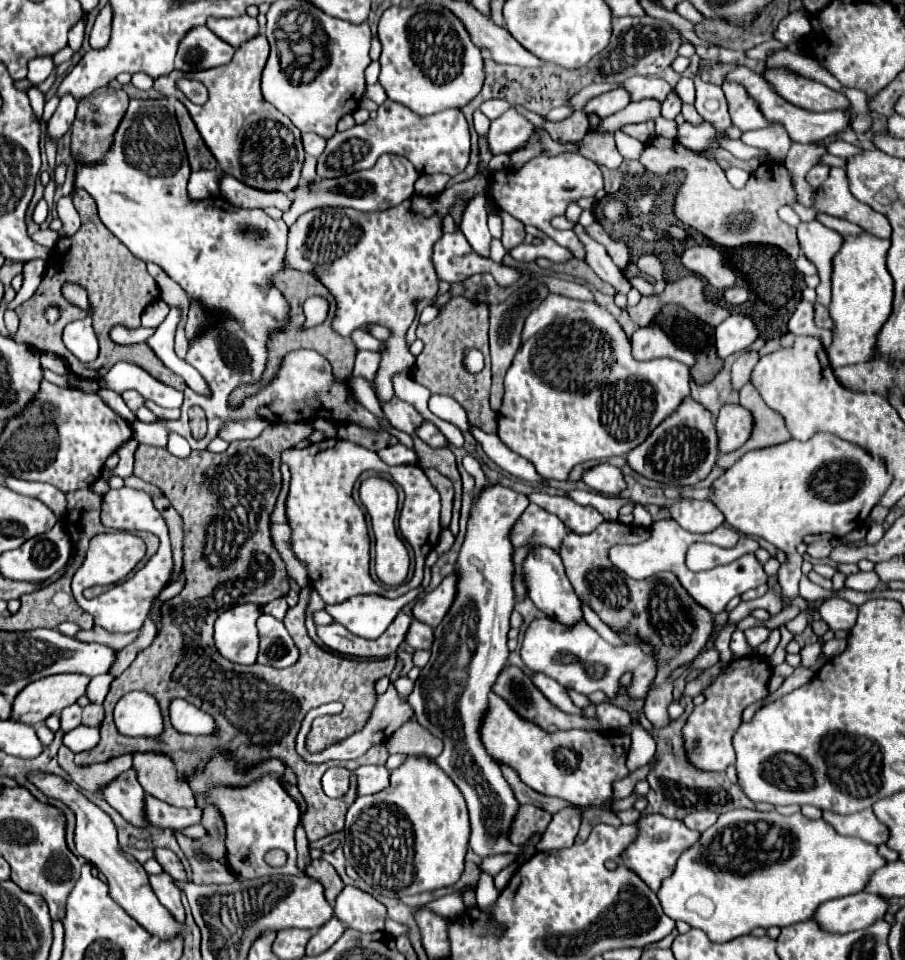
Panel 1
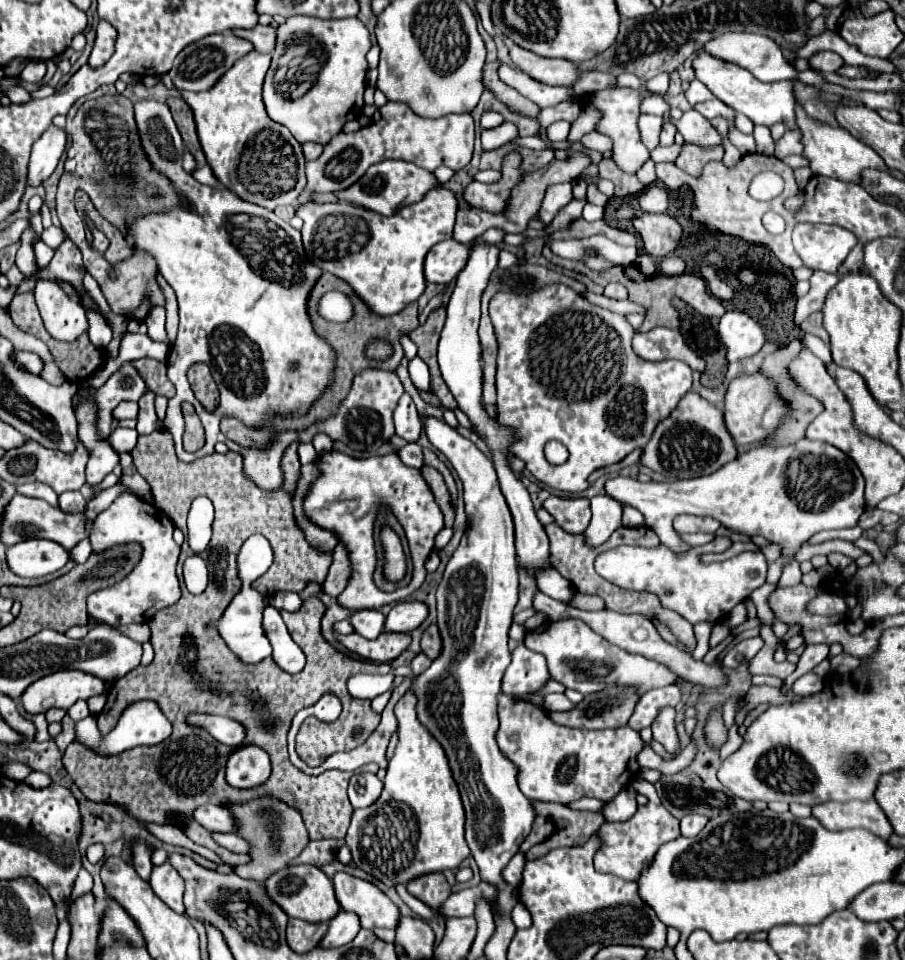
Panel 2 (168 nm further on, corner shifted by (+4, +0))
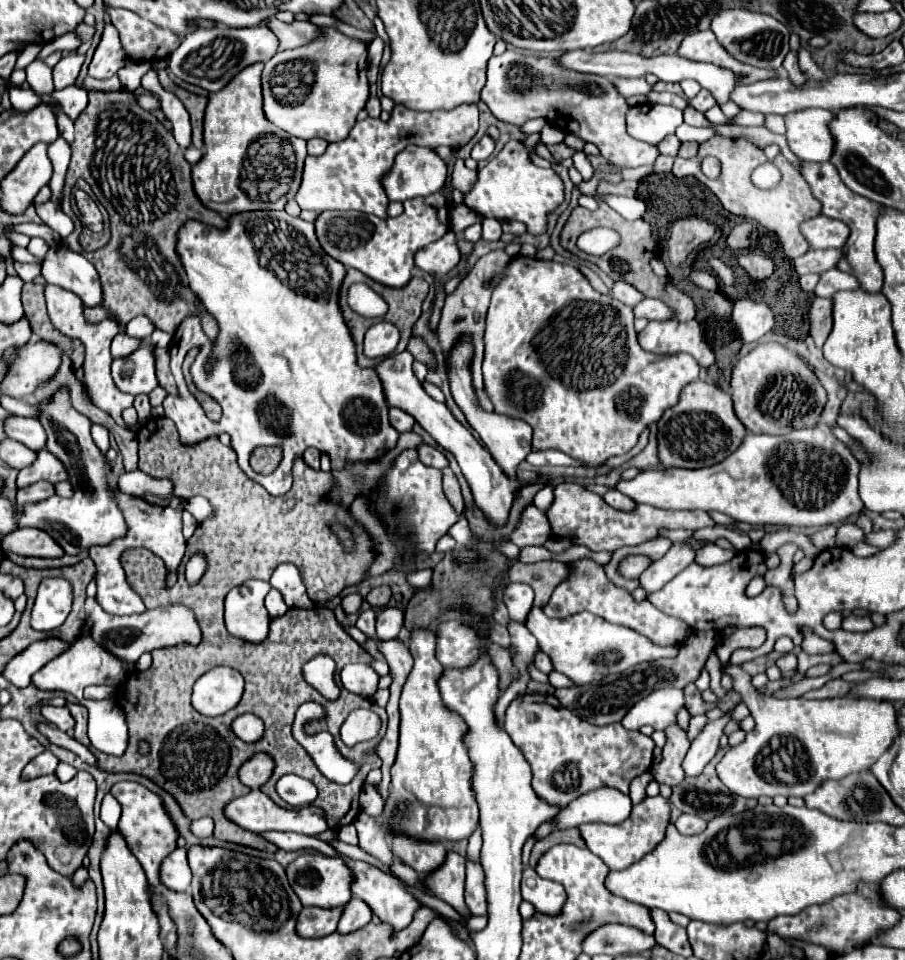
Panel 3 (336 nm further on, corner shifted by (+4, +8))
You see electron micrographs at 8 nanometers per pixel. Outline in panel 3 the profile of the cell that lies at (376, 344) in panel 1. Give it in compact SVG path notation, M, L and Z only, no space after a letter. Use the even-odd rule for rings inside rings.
M389 408L389 422L395 426L397 432L409 432L415 424L413 416L405 414L403 410L397 410L397 408Z

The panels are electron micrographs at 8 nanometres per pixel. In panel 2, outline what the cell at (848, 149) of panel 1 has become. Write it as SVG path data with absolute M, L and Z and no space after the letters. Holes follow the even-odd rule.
M787 130L777 142L775 142L775 156L785 158L791 154L801 154L803 144L801 144L801 134L797 130Z

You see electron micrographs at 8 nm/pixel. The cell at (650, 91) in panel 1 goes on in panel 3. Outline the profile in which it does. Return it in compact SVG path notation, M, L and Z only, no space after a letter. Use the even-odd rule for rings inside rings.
M511 50L503 52L501 56L491 56L481 100L499 120L517 126L531 118L543 116L547 122L563 128L565 132L575 132L585 138L585 142L593 142L601 150L601 156L615 166L639 168L653 164L659 156L657 146L635 140L627 134L625 114L631 106L625 98L621 98L611 80L561 70L555 66L553 58L535 58Z

